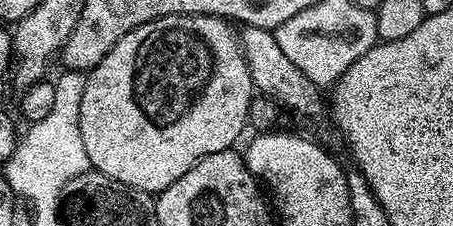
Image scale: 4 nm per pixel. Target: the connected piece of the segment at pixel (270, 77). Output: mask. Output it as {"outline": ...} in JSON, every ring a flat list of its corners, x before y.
{"outline":[[245,26,242,30,242,49,244,59,250,68,252,85,261,95,275,102,277,107,293,110,300,118,320,118,325,117,326,102,320,99,321,87,316,86,306,76,306,72,301,72,294,68,294,63,288,59,278,48,278,40,275,33,266,28,254,28]]}

